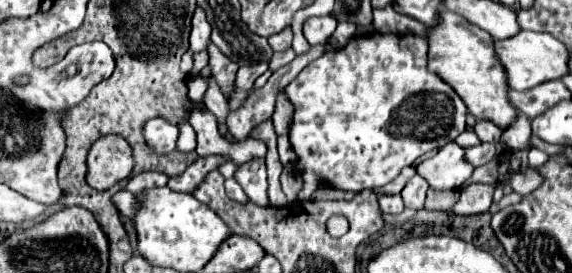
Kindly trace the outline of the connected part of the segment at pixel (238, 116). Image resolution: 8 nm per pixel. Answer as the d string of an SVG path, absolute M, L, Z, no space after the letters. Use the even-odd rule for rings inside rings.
M323 45L311 47L309 53L305 53L301 57L295 57L289 65L277 69L261 89L251 91L239 109L229 111L227 121L225 121L227 127L229 127L229 133L237 141L243 141L251 133L253 127L257 127L261 121L267 121L273 115L277 91L283 89L289 81L293 81L295 75L305 65L309 65L311 61L315 61L321 55L323 55Z

